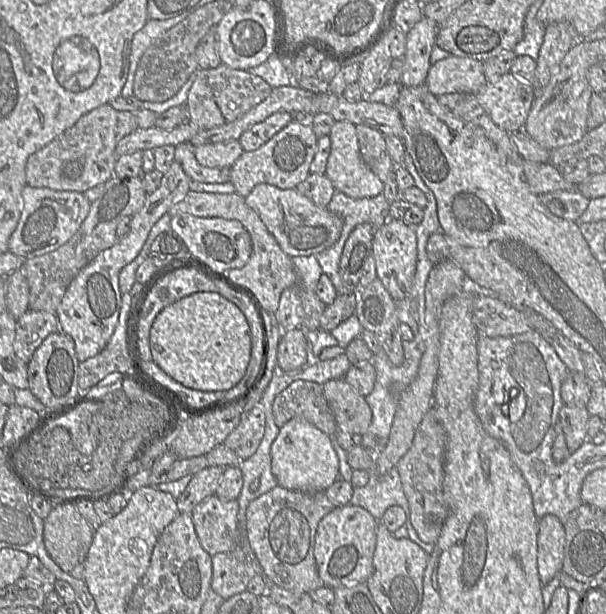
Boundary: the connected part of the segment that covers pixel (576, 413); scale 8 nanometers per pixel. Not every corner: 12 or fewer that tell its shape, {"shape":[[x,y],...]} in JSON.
{"shape":[[563,405],[561,425],[569,455],[589,438],[587,407]]}

